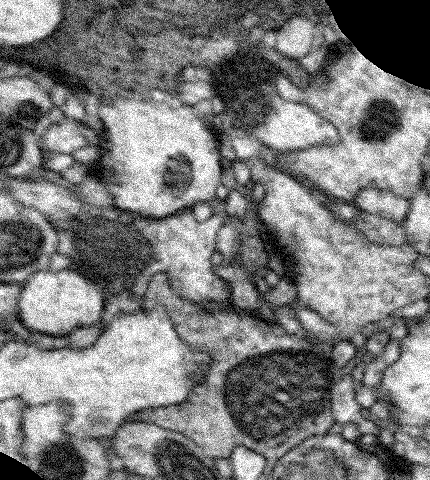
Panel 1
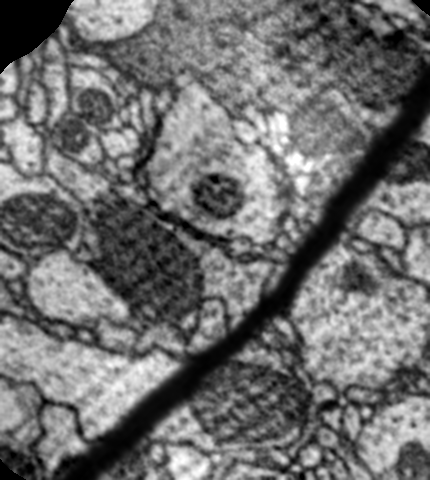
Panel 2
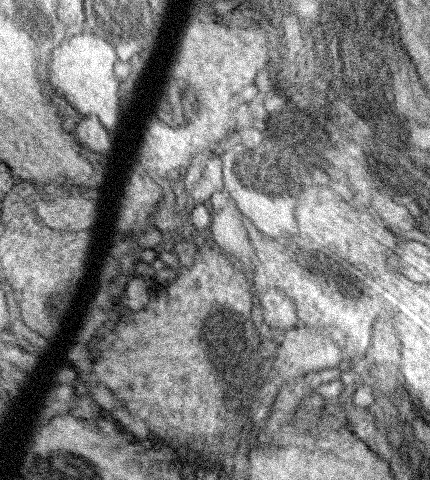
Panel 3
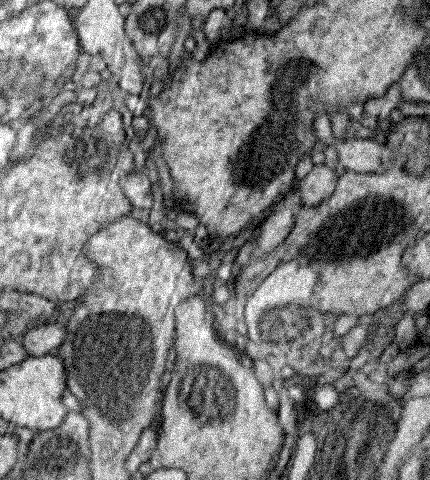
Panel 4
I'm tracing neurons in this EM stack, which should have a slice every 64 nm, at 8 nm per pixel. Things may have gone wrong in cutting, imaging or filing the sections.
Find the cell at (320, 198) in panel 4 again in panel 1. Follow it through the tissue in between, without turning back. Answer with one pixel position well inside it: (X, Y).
(379, 203)

